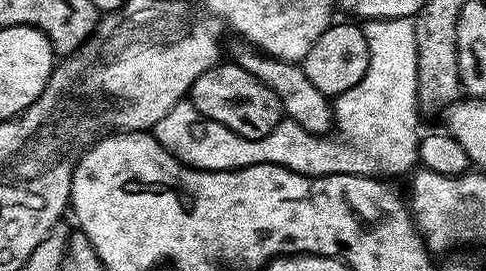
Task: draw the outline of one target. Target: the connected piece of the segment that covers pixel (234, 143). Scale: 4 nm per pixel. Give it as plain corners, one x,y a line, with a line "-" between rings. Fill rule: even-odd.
370,19
364,24
363,30
367,41
369,42
369,64
367,65
367,73
363,73
363,81
359,81
359,85
351,85
351,89
347,89
347,93
336,96
332,100
333,104
333,122
335,124
335,132
337,131
337,139
329,139
328,134
312,135
307,133
307,129
303,129
303,125
299,125
289,118
282,118
277,127
267,133
267,137
262,139
248,139
247,137
239,137
239,133
235,133
231,129
227,129
223,125
219,125
219,121
211,121
207,117
203,117
203,113
199,113
199,109
195,109
195,105
191,101
182,101
176,103
167,113
167,117
163,117
153,126
151,134
175,156
180,163
186,163
189,167
196,167
199,171
236,171
238,167
250,167
256,163
279,163
282,165
297,165
305,169
313,169
309,167
317,167
315,169
317,175
372,175
380,176
381,171
390,171
393,175
401,175
412,172
418,166
418,142
419,132
417,133
417,111
419,112
419,104
417,102
417,46
415,45
415,29
413,28
414,20
408,19

